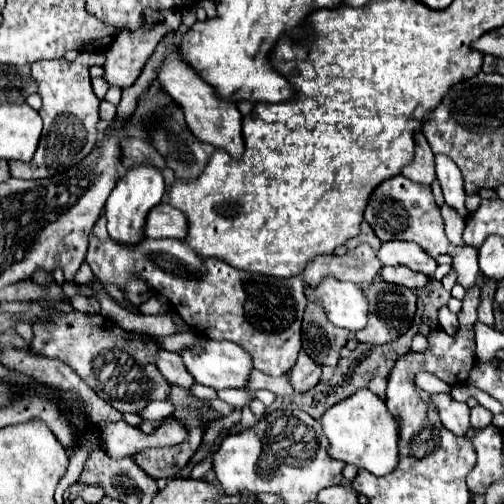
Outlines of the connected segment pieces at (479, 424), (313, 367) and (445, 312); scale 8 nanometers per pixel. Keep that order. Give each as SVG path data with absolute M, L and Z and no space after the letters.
M478 404L478 406L474 406L470 410L470 424L472 424L472 428L484 428L484 426L490 424L490 420L492 420L492 412L486 410L484 406Z
M304 350L298 354L296 364L288 372L288 380L294 390L312 390L322 376L322 366L314 362Z
M446 306L440 308L438 320L440 320L440 328L442 328L444 332L456 332L456 330L458 330L458 318L456 318L456 314L452 314Z

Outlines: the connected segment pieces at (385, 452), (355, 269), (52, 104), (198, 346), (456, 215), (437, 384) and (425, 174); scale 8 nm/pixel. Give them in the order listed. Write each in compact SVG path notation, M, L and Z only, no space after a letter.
M360 388L352 396L344 398L342 402L328 408L318 418L324 436L328 438L328 456L354 464L358 468L366 468L376 476L390 474L396 468L398 462L398 426L392 414L388 414L388 408L384 400L380 400L374 392L368 388Z
M360 244L354 250L348 250L344 256L318 256L302 272L306 286L316 288L322 278L332 276L344 282L370 284L380 272L380 260L374 256L368 244Z
M103 52L95 53L97 54L80 53L74 62L58 58L58 60L40 60L30 66L32 78L38 86L38 94L42 96L40 116L44 120L46 134L40 138L36 158L32 162L28 162L28 164L18 162L18 160L8 162L14 178L22 178L22 180L48 178L48 176L68 170L70 162L72 164L82 162L92 152L92 148L96 144L96 134L98 134L96 124L100 120L100 116L98 116L100 98L96 98L96 94L92 92L89 68L96 64L97 60L106 62Z
M206 336L196 338L192 348L184 348L178 352L178 356L182 358L186 370L192 374L194 382L222 390L222 388L244 388L248 382L248 374L252 370L252 358L248 358L248 352L240 346L236 346L234 342L226 342L226 340L210 340Z
M442 204L442 218L446 222L446 236L452 244L464 244L462 242L462 232L464 232L464 218L460 212L448 204Z
M420 372L415 377L416 385L429 394L439 394L451 392L451 386L428 372Z
M416 130L414 142L416 142L414 160L402 168L402 174L406 178L414 180L414 182L432 184L432 180L436 178L436 172L434 172L434 154L432 154L432 150L430 150L430 146L428 146L422 130Z

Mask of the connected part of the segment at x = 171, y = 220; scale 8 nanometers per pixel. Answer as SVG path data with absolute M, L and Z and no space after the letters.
M162 202L150 210L142 232L146 238L184 238L186 218L180 210Z

